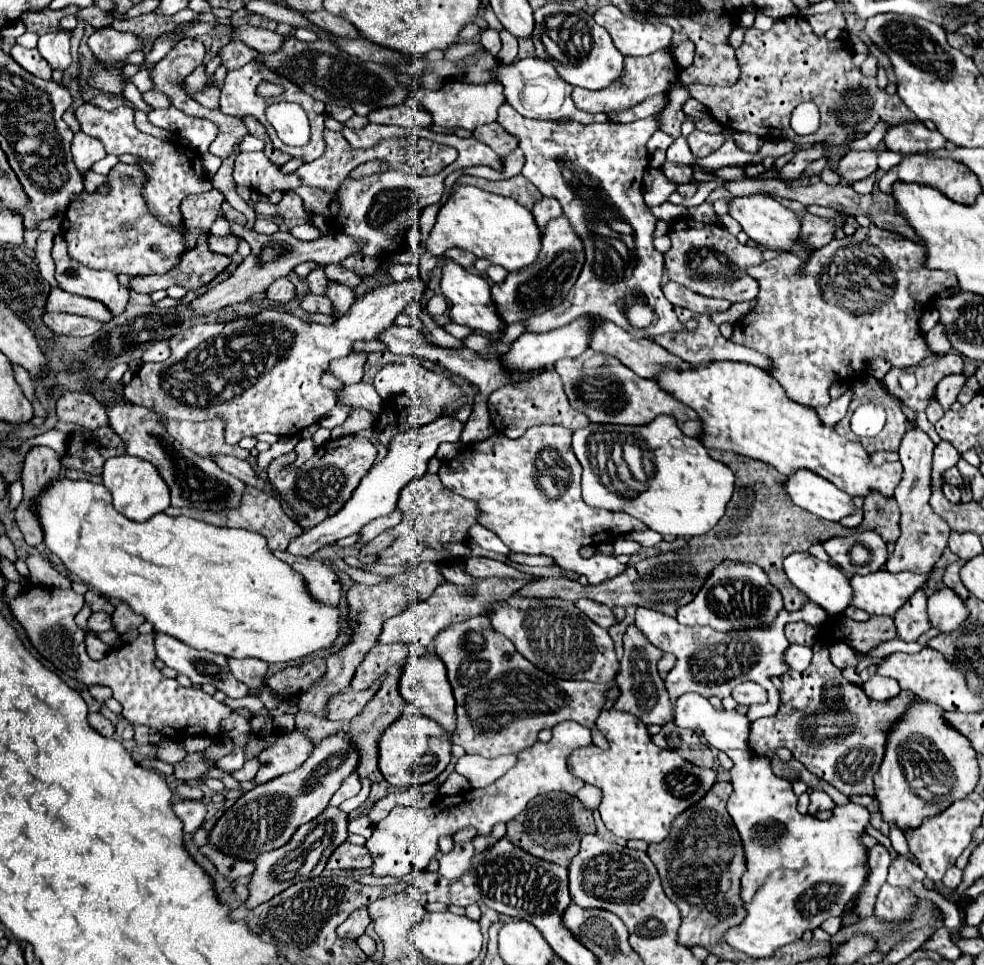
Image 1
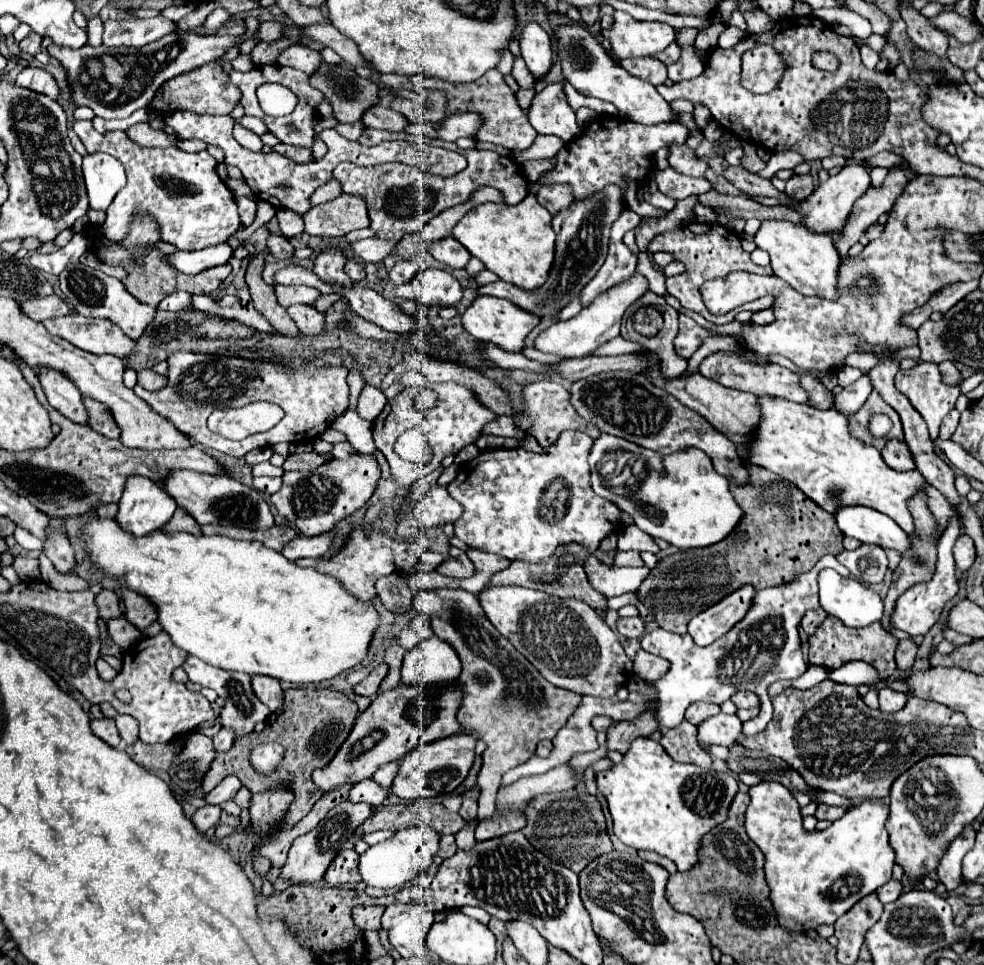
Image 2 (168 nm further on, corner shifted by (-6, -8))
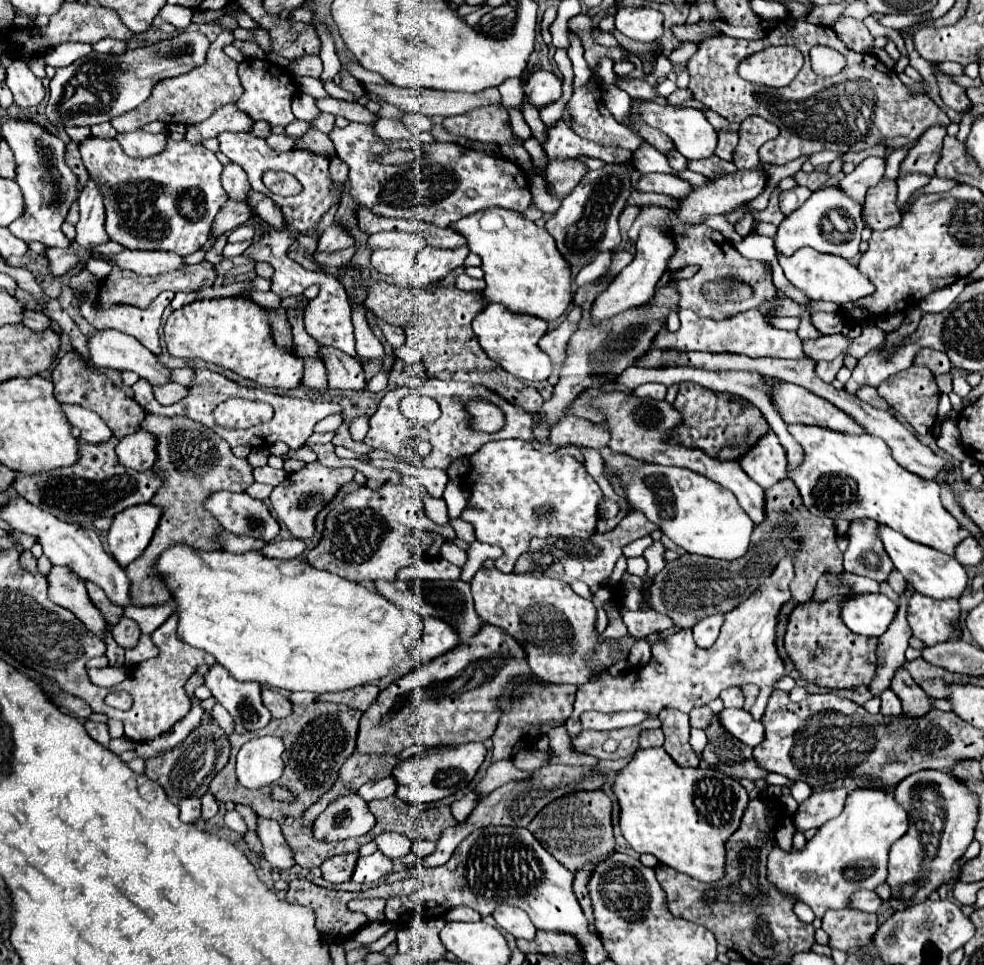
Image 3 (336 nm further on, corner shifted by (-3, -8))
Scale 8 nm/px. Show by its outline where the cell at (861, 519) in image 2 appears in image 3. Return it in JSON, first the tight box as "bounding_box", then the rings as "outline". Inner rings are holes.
{"bounding_box":[877,523,967,599],"outline":[[[877,523],[877,535],[879,535],[887,555],[891,557],[893,565],[915,587],[915,591],[919,591],[923,595],[929,595],[933,599],[947,599],[947,597],[959,599],[959,595],[967,587],[967,573],[951,555],[935,551],[927,545],[915,543],[915,541],[907,539],[905,535],[899,535],[897,531],[891,531],[891,527],[883,527],[881,523]]]}

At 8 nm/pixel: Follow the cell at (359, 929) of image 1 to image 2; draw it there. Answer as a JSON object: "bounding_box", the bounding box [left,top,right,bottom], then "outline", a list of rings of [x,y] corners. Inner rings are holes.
{"bounding_box":[352,905,384,931],"outline":[[[358,905],[352,909],[352,917],[354,923],[362,929],[362,931],[378,931],[380,929],[380,917],[384,913],[384,907],[364,907]]]}

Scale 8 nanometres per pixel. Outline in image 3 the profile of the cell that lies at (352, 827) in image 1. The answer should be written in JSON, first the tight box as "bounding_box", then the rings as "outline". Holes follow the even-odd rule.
{"bounding_box":[373,833,413,859],"outline":[[[383,833],[383,835],[377,835],[373,841],[377,843],[379,851],[383,851],[391,859],[399,859],[411,853],[411,845],[413,845],[407,837],[397,835],[397,833]]]}

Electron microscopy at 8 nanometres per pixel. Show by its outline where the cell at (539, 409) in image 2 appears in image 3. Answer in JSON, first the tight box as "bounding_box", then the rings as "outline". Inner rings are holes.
{"bounding_box":[551,415,611,451],"outline":[[[563,415],[553,427],[551,427],[551,445],[583,445],[601,451],[611,441],[611,433],[601,425],[593,423],[589,419],[577,417],[577,415]]]}

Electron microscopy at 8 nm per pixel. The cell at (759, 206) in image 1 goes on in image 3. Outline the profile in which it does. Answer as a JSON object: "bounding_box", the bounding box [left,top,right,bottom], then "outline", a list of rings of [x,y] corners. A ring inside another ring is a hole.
{"bounding_box":[777,249,873,303],"outline":[[[799,249],[795,255],[779,255],[777,261],[785,271],[785,277],[791,285],[801,289],[809,299],[821,299],[821,301],[831,301],[831,303],[849,303],[857,301],[869,293],[873,293],[873,285],[869,279],[865,279],[855,265],[845,261],[843,257],[819,253],[815,249]]]}

